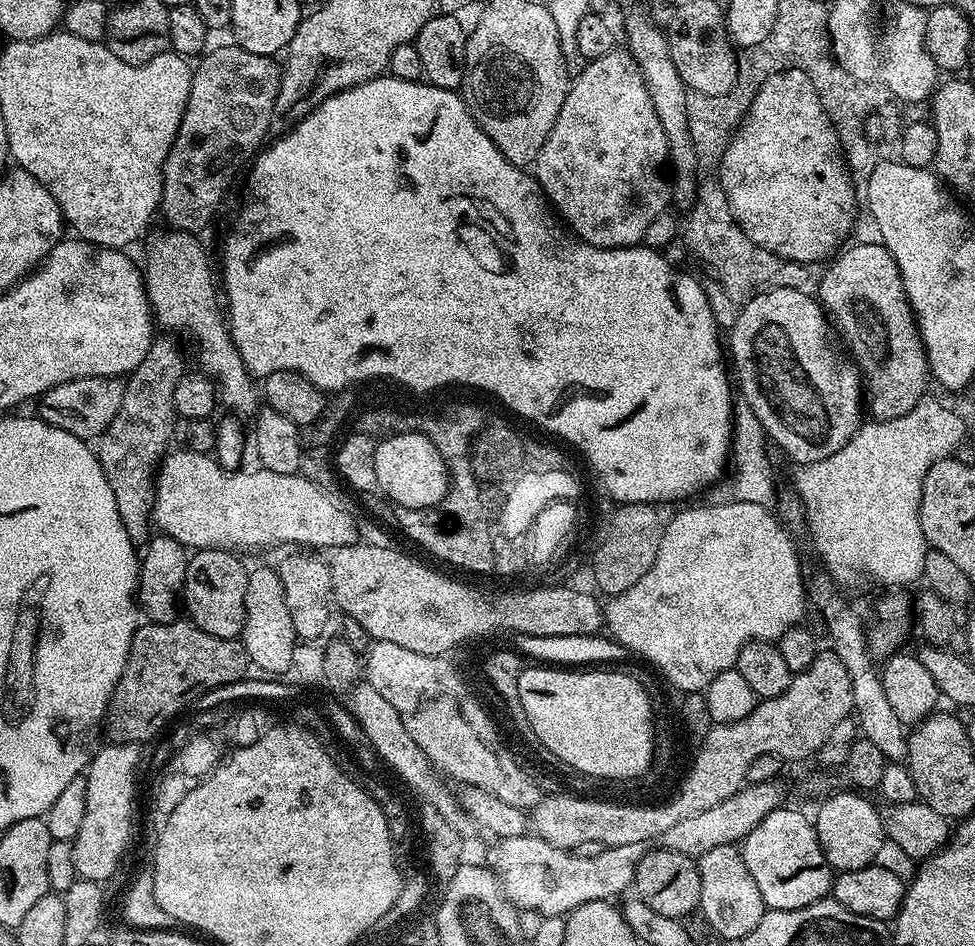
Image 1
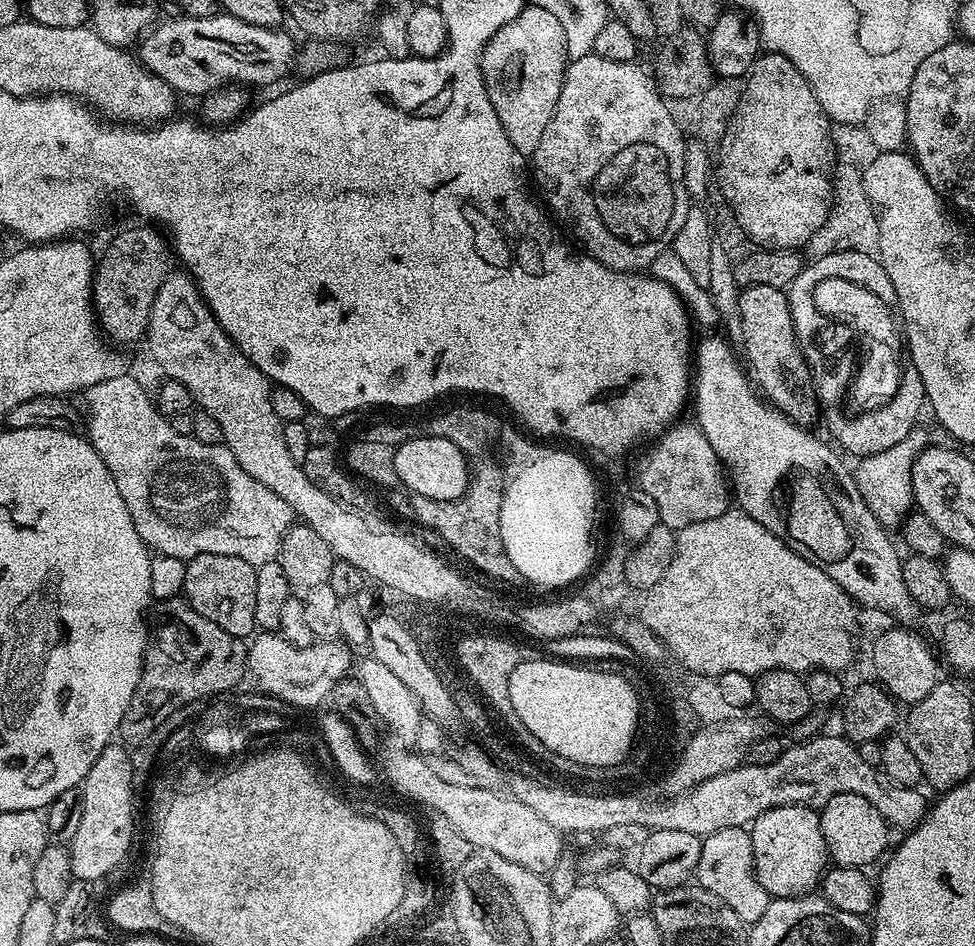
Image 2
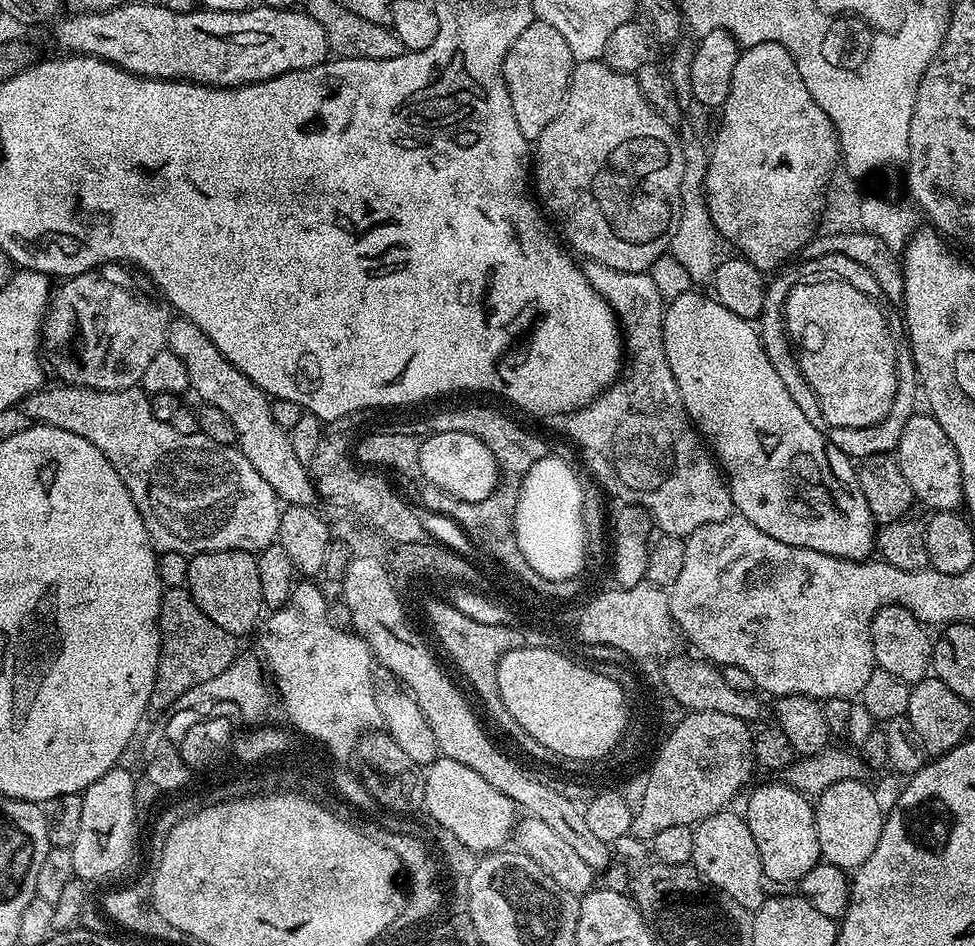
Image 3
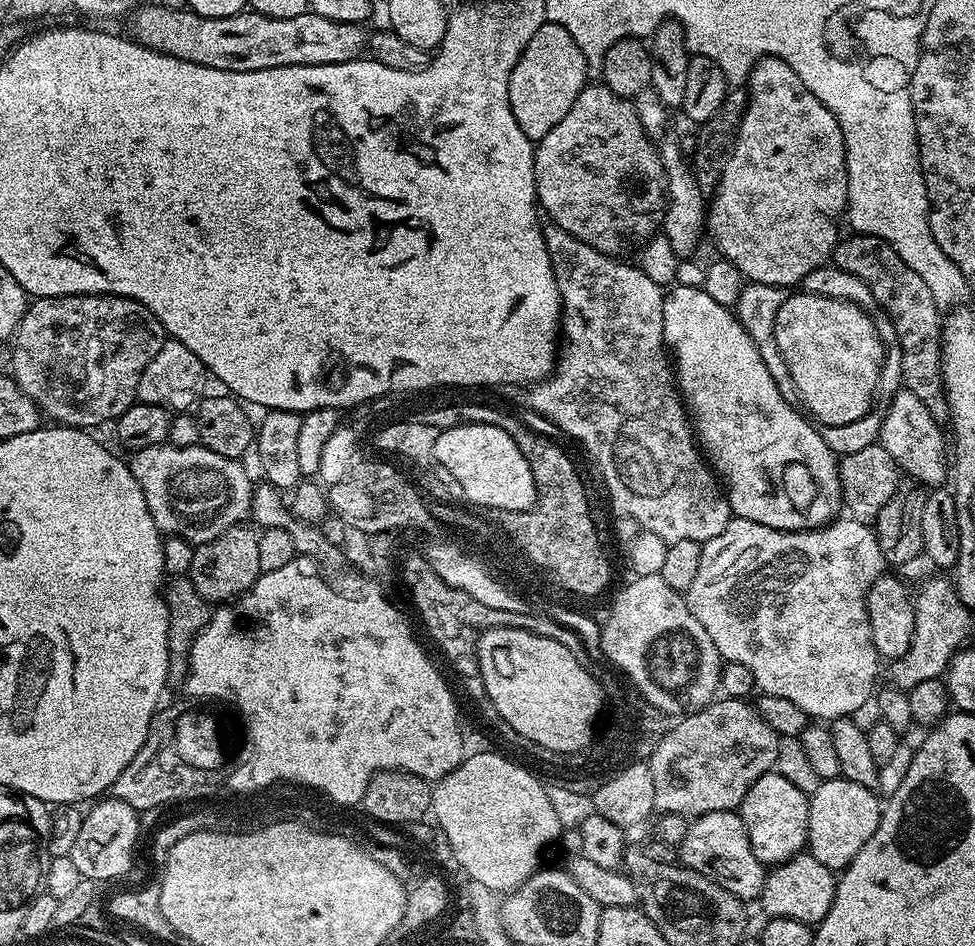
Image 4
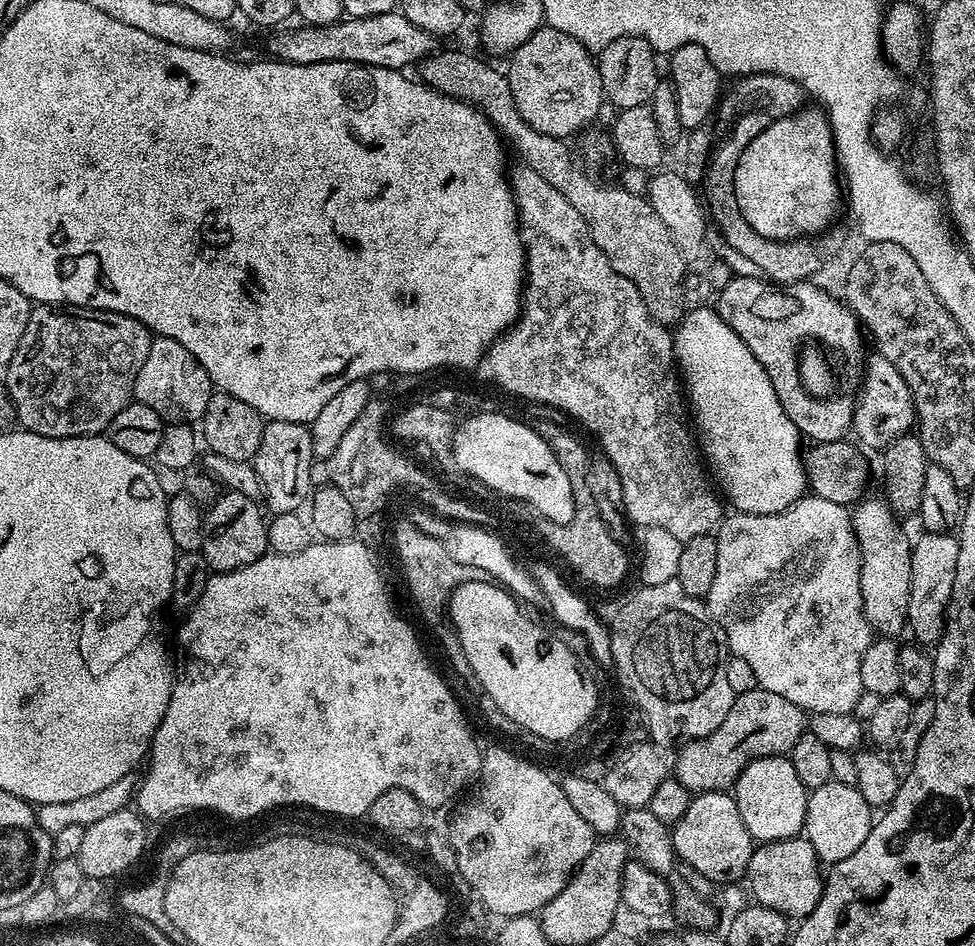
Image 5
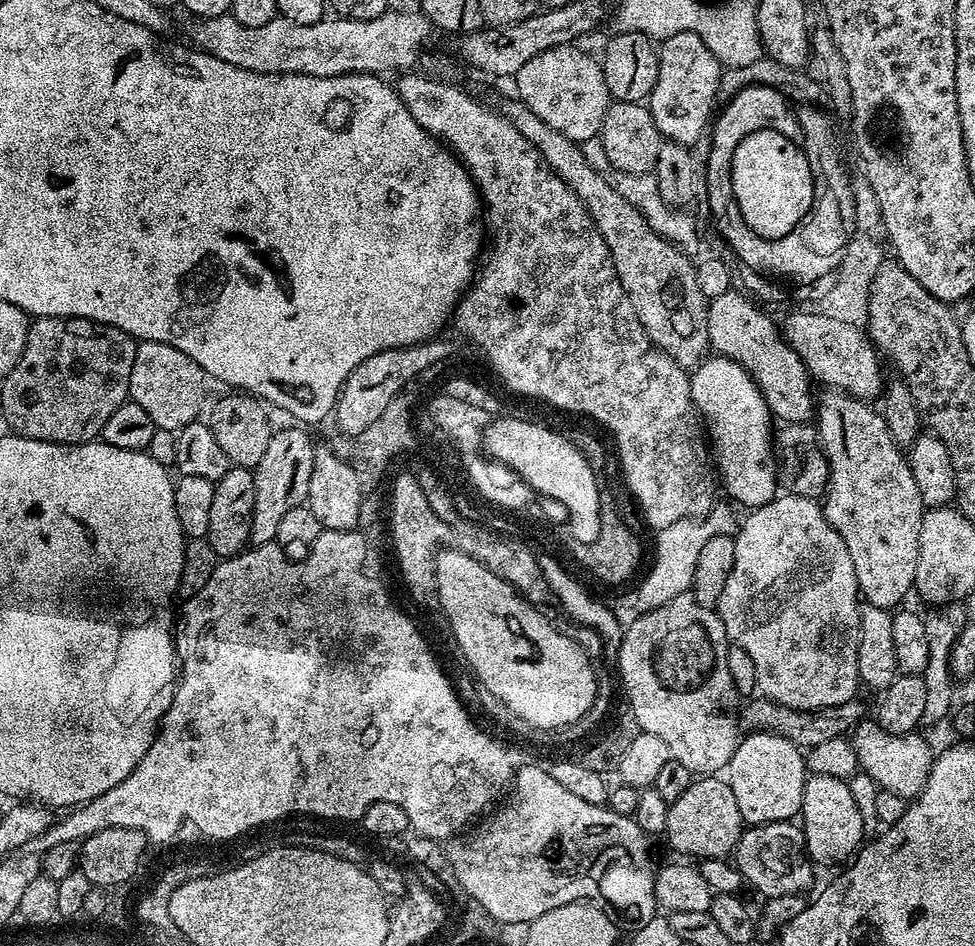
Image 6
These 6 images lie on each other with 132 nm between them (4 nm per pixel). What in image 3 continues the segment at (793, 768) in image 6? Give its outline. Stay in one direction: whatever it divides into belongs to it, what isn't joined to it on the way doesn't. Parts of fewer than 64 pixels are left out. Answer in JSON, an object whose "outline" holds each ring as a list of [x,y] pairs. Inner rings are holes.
{"outline":[[[787,782],[779,783],[753,787],[747,793],[748,809],[743,809],[742,815],[750,826],[750,834],[754,834],[754,846],[758,846],[758,858],[762,862],[765,877],[771,883],[773,880],[776,884],[795,885],[822,860],[816,814],[809,797],[803,792],[795,792]]]}

